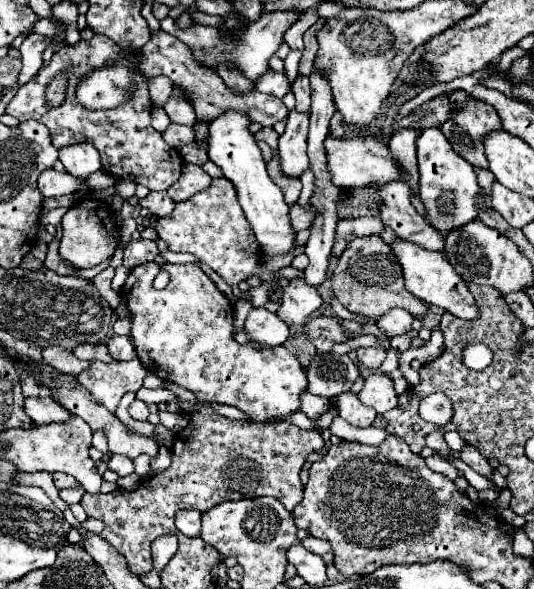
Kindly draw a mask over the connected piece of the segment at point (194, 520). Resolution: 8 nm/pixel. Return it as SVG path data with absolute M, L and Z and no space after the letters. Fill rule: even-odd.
M178 511L176 513L178 531L184 533L186 537L200 537L200 523L202 523L200 511Z

